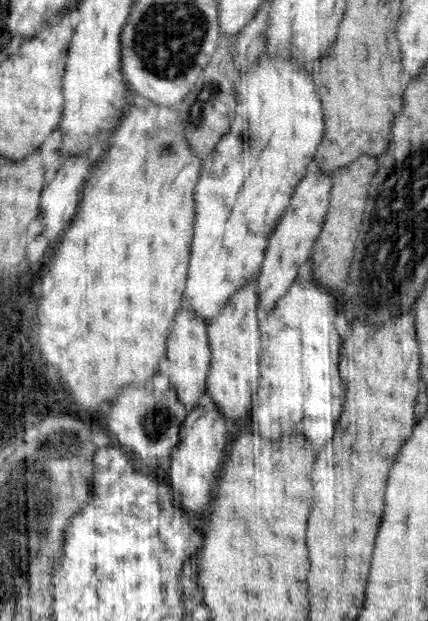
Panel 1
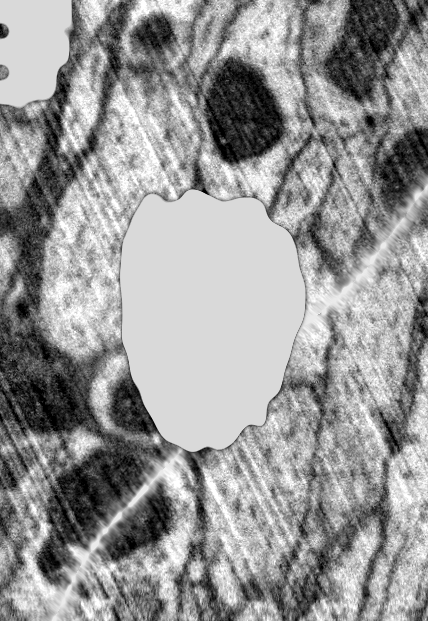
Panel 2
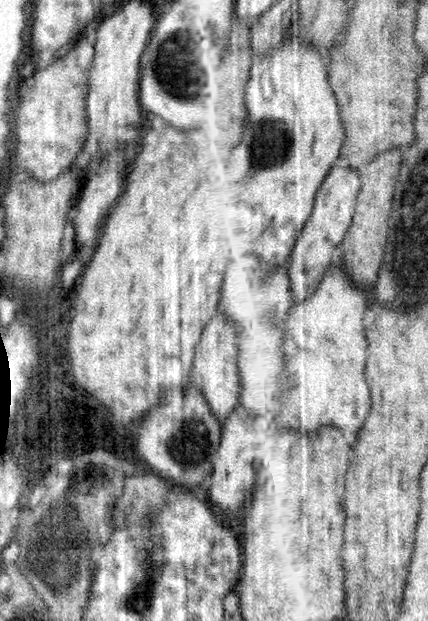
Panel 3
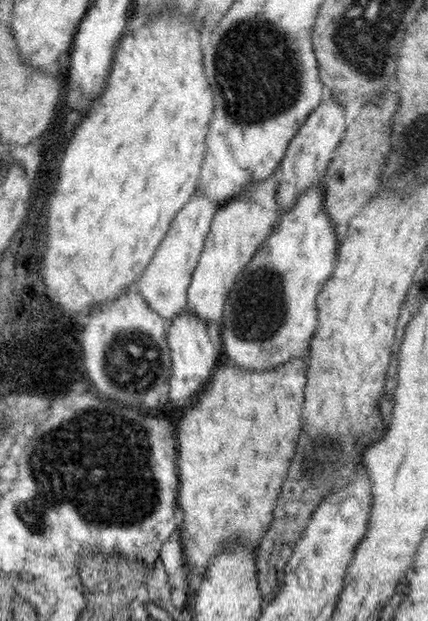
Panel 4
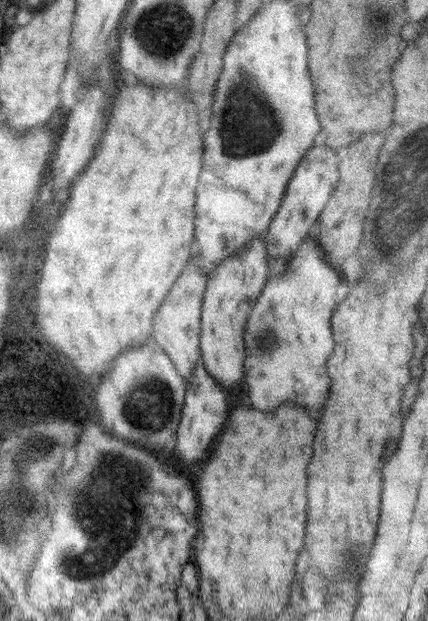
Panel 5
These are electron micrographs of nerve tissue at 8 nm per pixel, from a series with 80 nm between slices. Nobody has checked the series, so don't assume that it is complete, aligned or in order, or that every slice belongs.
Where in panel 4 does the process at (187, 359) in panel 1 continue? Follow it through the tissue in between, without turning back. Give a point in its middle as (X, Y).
(164, 284)

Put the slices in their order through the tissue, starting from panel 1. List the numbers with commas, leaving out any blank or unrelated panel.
1, 3, 5, 2, 4

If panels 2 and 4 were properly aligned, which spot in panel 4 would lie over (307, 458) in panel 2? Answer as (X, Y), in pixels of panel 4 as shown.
(289, 445)

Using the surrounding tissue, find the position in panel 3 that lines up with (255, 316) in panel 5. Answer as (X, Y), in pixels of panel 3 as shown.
(284, 326)

